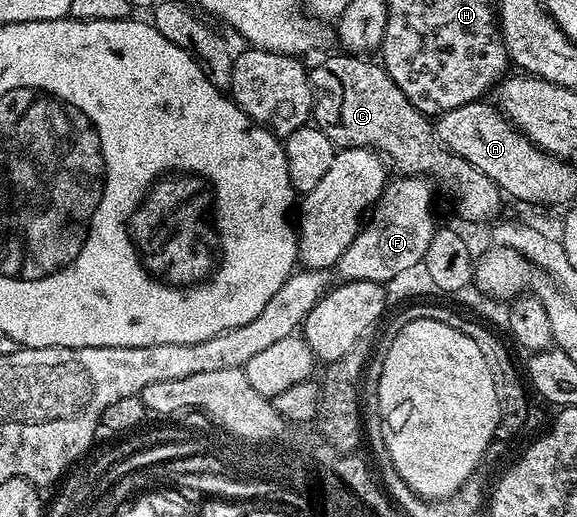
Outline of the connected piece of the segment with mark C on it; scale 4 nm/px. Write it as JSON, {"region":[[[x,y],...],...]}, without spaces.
{"region":[[[349,53],[337,54],[330,55],[323,63],[309,68],[309,81],[313,95],[313,126],[319,127],[333,141],[335,148],[368,147],[372,151],[377,151],[383,160],[388,161],[393,170],[395,167],[398,170],[395,172],[399,176],[429,177],[439,188],[442,186],[454,198],[454,207],[464,222],[487,222],[486,224],[489,224],[491,221],[497,220],[501,216],[498,214],[502,211],[504,192],[501,187],[496,185],[496,181],[492,181],[492,177],[480,173],[480,169],[476,169],[476,165],[464,161],[464,157],[453,155],[439,143],[438,138],[434,135],[434,126],[431,120],[406,100],[404,93],[400,93],[396,81],[392,81],[392,77],[381,62],[370,57],[359,57]]]}

